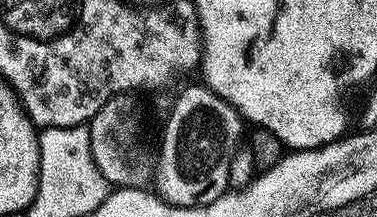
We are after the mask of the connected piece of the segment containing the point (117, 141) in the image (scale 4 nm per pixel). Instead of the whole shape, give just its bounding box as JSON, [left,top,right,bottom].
[89,93,155,189]

